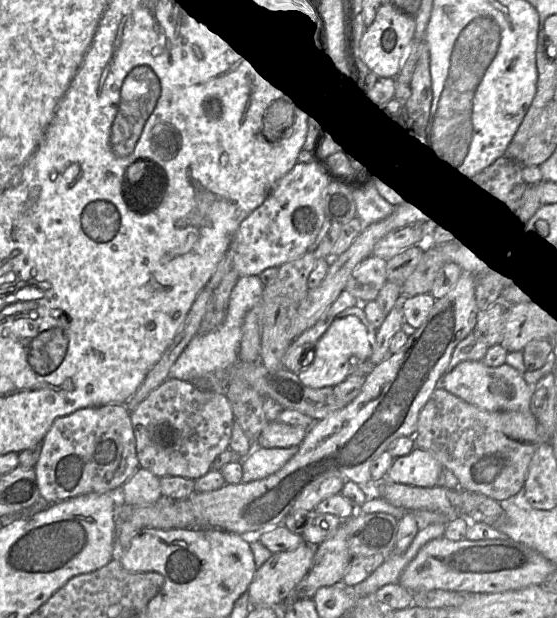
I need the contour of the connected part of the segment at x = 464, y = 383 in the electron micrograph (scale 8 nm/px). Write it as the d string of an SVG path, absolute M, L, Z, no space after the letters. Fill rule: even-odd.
M463 361L444 374L440 386L483 410L530 412L533 387L526 383L522 374L507 364L489 367L483 361Z

